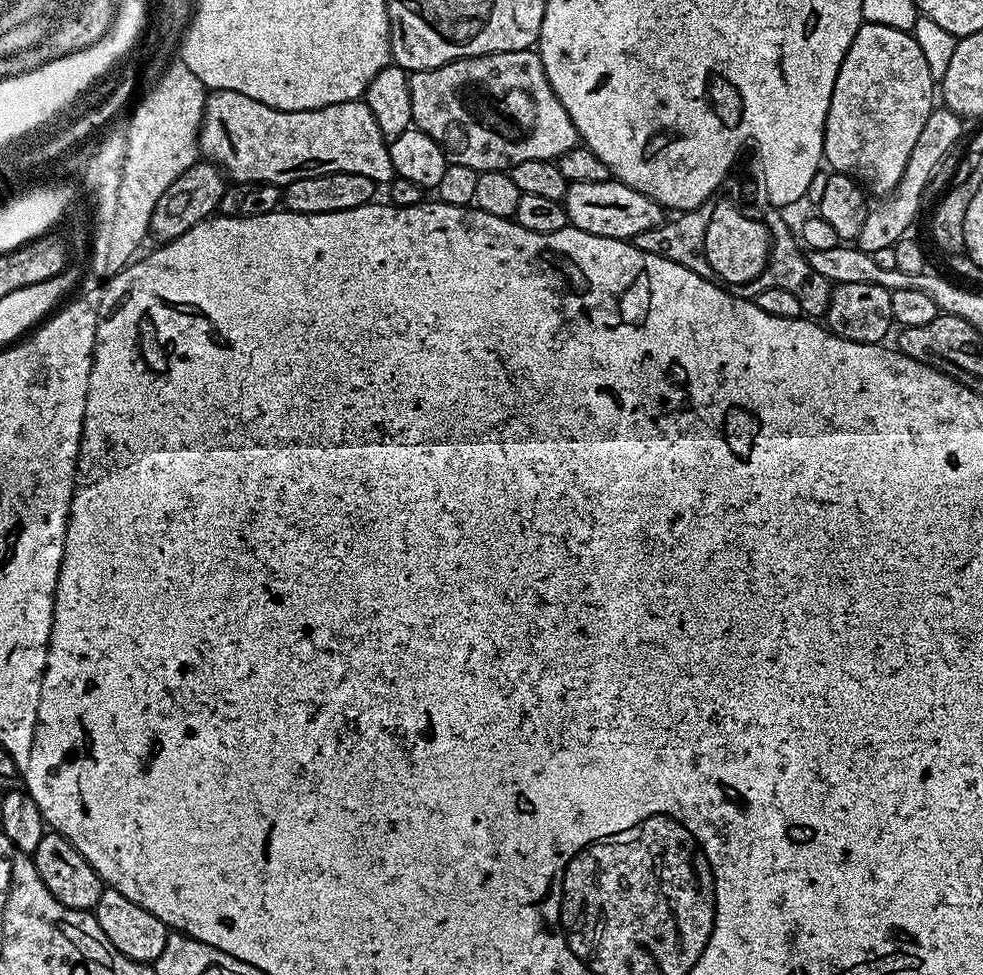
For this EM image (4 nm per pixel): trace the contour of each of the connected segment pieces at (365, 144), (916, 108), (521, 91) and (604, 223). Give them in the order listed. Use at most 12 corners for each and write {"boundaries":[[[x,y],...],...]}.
{"boundaries":[[[363,99],[283,112],[204,101],[198,148],[229,181],[349,172],[384,186]],[[861,23],[827,167],[891,193],[934,109],[911,32]],[[539,51],[411,73],[413,125],[502,172],[577,147]],[[622,181],[574,182],[562,201],[586,234],[631,241],[666,219]]]}

